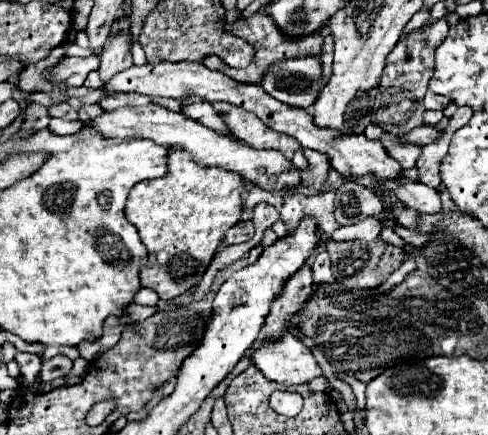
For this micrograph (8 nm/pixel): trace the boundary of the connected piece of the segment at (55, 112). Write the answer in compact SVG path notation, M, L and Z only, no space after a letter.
M60 102L60 104L54 104L54 106L50 106L48 108L48 112L50 112L50 116L54 116L54 118L64 118L64 120L76 120L76 114L74 114L74 108L70 106L70 104L66 104L66 102Z

